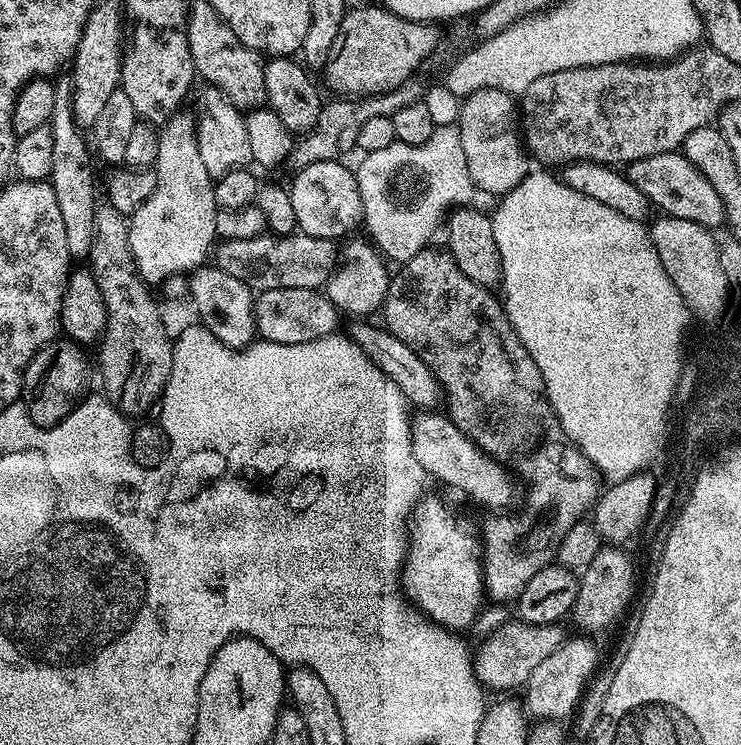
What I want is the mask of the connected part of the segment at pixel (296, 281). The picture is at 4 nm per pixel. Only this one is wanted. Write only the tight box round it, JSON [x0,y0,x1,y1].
[214,234,338,293]

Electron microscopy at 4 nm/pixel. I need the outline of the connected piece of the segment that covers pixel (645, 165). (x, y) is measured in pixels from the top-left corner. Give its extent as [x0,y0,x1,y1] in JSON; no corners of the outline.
[626,151,724,230]

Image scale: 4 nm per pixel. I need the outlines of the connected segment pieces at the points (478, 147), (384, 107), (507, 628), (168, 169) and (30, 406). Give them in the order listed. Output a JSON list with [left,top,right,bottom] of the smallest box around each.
[[458,88,530,198],[286,86,414,170],[472,618,566,694],[128,110,217,282],[22,338,89,428]]

